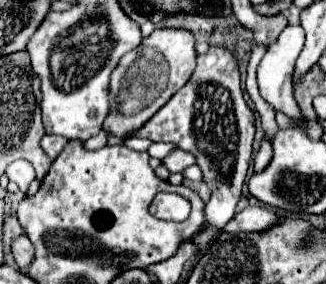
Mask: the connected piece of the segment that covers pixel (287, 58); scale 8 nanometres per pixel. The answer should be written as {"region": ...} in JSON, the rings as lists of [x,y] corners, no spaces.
{"region":[[[288,25],[278,39],[268,45],[266,55],[262,57],[260,65],[258,65],[258,87],[260,87],[260,95],[264,101],[268,101],[276,111],[286,113],[288,117],[296,117],[300,119],[300,109],[296,107],[296,99],[294,99],[294,89],[292,89],[292,73],[294,73],[294,63],[300,55],[304,47],[304,31],[300,25]]]}

